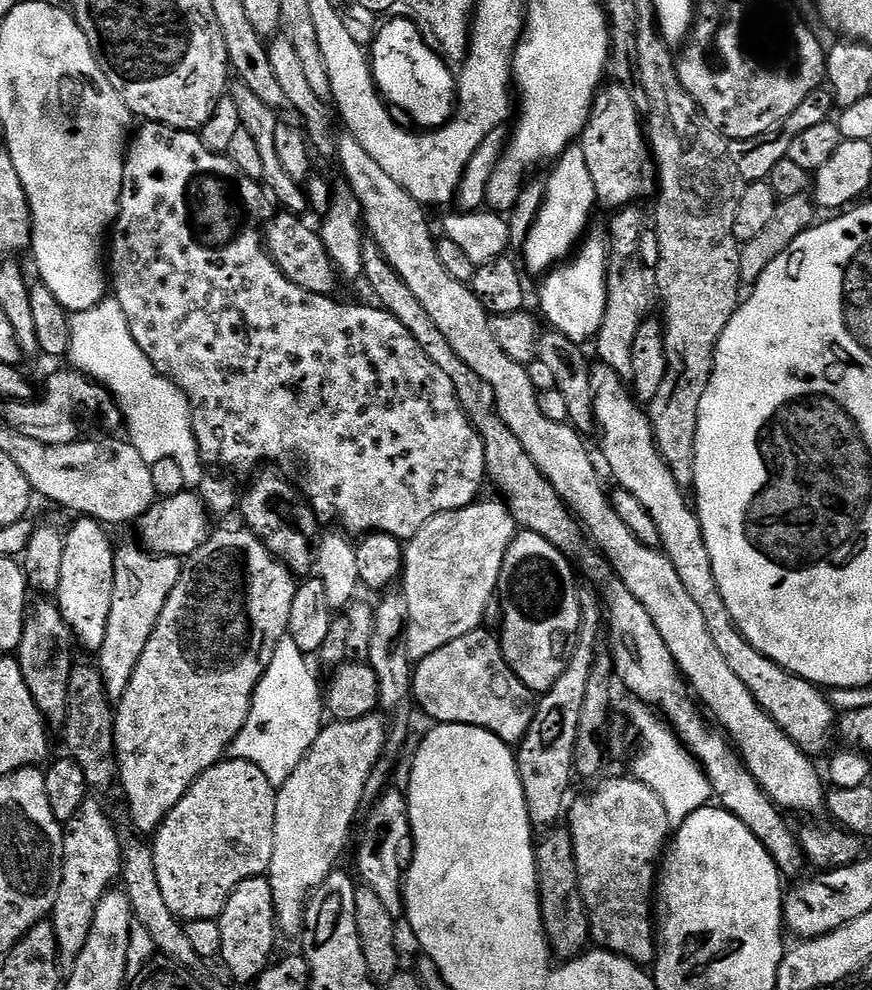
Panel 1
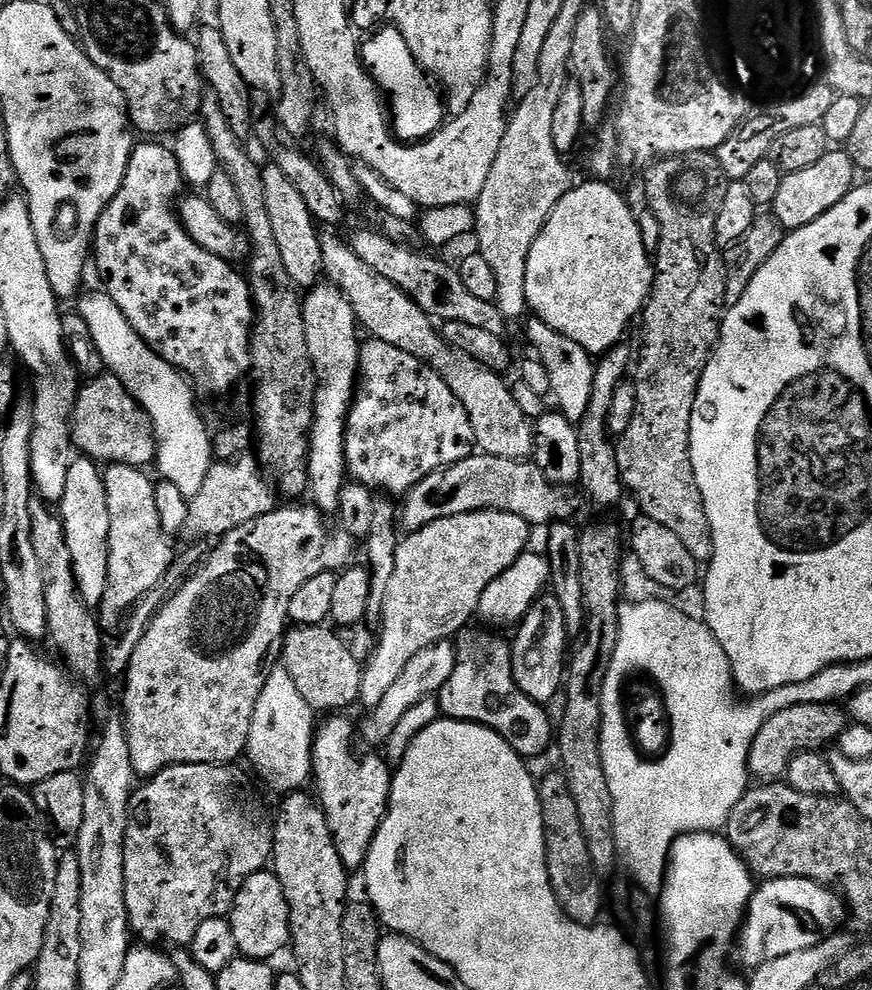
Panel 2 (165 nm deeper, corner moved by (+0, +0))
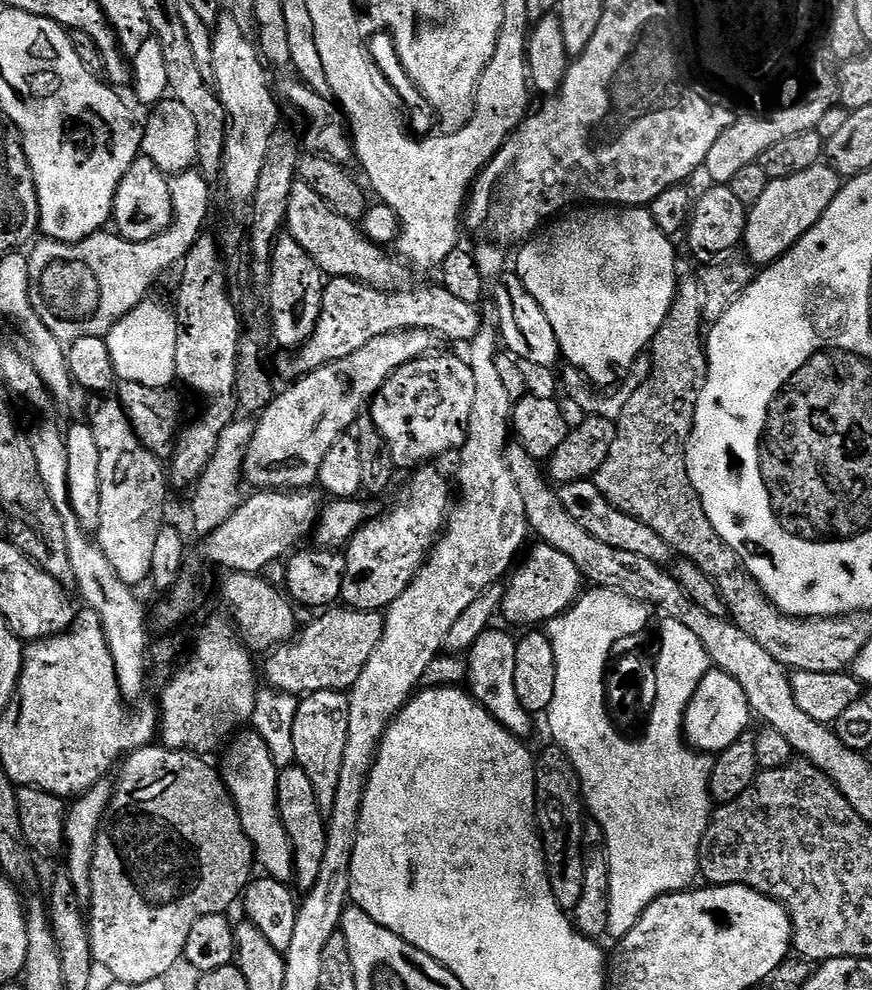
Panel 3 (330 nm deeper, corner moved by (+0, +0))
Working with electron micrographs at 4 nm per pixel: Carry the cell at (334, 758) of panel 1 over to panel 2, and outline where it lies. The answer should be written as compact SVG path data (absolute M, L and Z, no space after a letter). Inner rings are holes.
M440 640L437 644L426 646L426 650L418 650L410 662L406 662L406 670L398 674L398 682L386 690L386 696L376 704L376 707L367 713L364 725L359 725L358 732L364 735L364 740L368 744L383 746L390 738L390 730L398 726L402 714L410 710L410 706L416 706L427 696L436 696L446 686L450 674L454 674L454 662L456 661L456 646L452 640Z

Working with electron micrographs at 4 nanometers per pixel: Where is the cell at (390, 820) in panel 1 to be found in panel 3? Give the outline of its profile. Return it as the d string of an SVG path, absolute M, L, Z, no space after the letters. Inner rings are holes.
M309 692L296 705L294 714L294 754L296 764L306 770L314 786L320 811L327 814L338 790L338 774L342 774L342 754L346 754L348 733L348 698L343 692Z

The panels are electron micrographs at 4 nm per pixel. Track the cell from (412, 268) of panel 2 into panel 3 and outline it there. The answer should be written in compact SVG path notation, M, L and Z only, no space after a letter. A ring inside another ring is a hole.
M298 180L291 191L286 230L310 254L325 277L350 277L384 291L399 291L411 283L411 269L403 259L386 253L381 245L364 235L355 221L338 214L304 181Z

